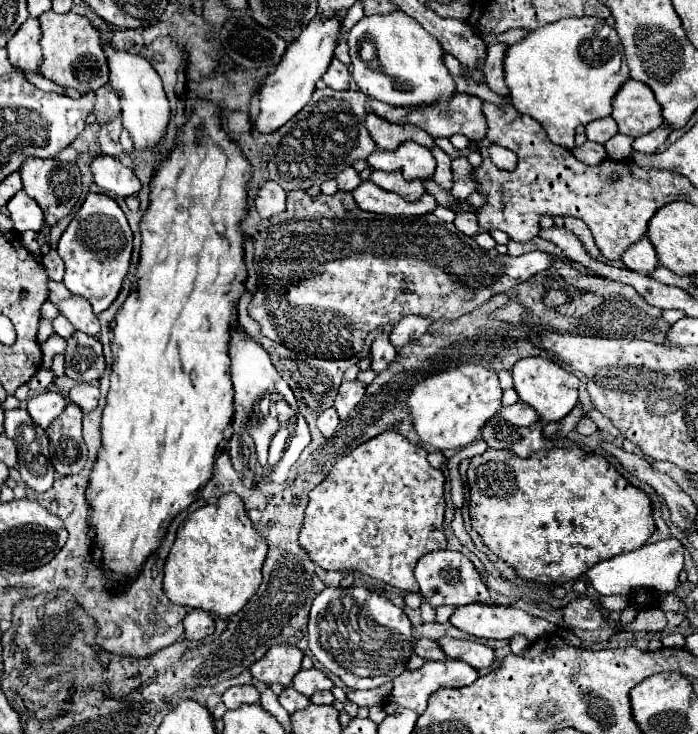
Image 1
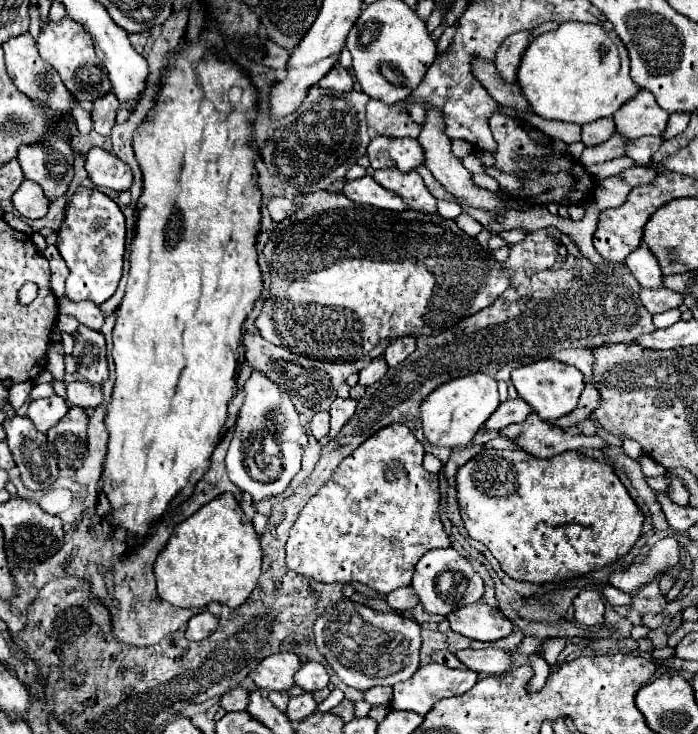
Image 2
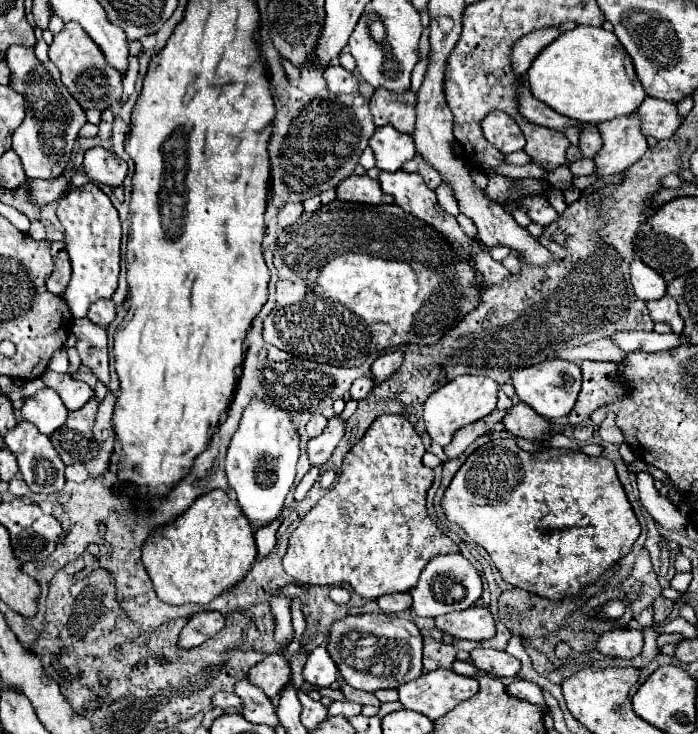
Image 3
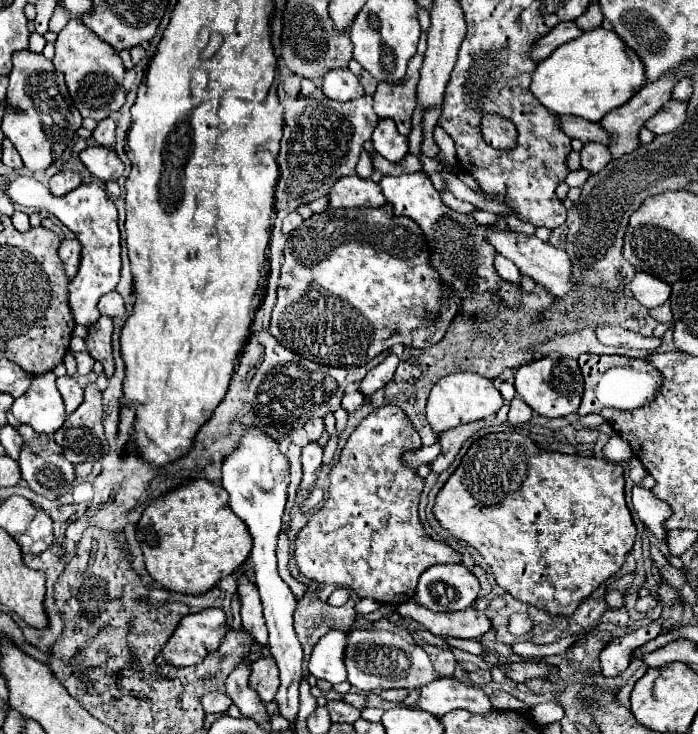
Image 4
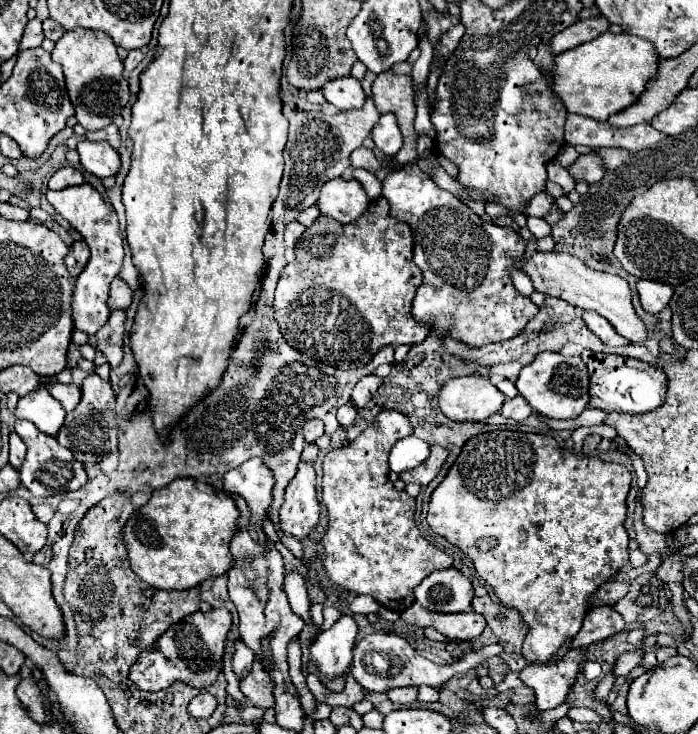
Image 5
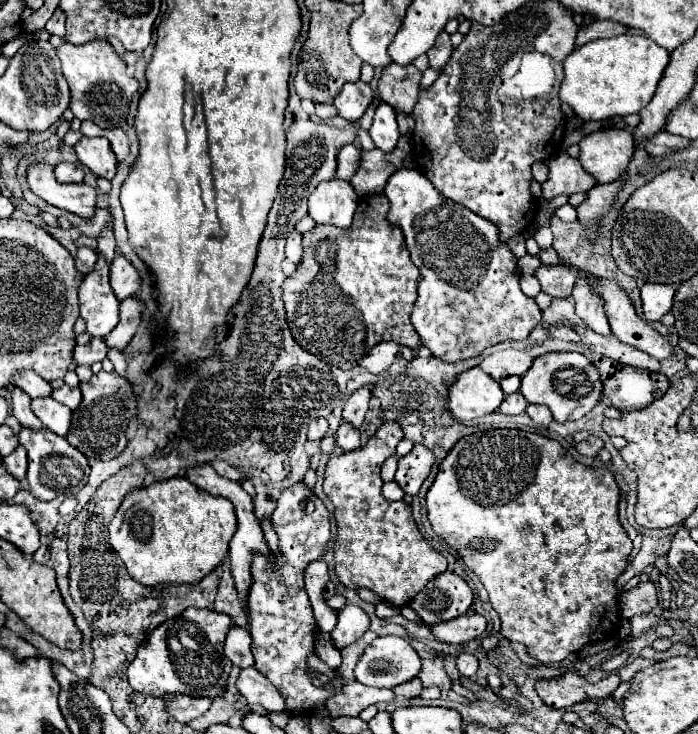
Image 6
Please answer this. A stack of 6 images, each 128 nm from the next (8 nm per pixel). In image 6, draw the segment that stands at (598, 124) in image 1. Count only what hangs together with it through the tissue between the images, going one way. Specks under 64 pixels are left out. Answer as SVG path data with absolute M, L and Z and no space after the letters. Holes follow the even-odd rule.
M566 152L552 156L548 160L548 166L550 166L550 174L548 174L548 180L542 184L544 198L588 192L596 184L592 182L592 176L588 176L584 168L580 168L580 162L570 158Z

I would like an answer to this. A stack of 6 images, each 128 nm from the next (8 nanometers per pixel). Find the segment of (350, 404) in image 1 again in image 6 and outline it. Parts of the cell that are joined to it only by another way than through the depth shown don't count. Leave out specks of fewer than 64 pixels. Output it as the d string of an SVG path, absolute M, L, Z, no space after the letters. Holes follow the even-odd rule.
M304 482L286 488L272 514L272 524L278 534L278 554L254 554L252 556L252 586L248 592L248 616L252 634L252 656L254 666L262 672L280 692L290 714L312 714L326 706L326 700L342 692L342 676L334 670L328 686L314 686L308 668L308 656L316 656L314 620L308 594L304 590L304 570L312 560L322 560L330 542L330 518L320 498L316 498ZM302 502L314 502L314 512L306 514Z

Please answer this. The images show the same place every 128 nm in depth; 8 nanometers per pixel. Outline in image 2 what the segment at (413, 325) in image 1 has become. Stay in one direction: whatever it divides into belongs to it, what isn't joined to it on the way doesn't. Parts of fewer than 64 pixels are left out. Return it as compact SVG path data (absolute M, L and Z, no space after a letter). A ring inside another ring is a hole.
M404 336L400 340L392 340L390 346L384 352L384 360L390 368L394 368L396 364L400 364L406 356L410 356L416 348L416 338L414 336Z

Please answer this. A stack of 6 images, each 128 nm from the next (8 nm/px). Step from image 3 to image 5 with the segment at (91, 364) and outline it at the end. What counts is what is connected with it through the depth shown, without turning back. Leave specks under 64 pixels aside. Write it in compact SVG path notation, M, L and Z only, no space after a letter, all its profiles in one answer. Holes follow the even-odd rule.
M112 310L112 316L104 328L96 334L98 348L108 358L108 364L116 368L122 360L122 338L124 338L124 324L126 324L126 310Z

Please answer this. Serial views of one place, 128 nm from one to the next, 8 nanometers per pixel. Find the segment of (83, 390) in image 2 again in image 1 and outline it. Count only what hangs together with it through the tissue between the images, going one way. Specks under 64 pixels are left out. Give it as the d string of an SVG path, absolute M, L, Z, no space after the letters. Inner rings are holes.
M76 384L70 390L70 398L74 404L78 404L82 410L92 412L98 406L98 398L100 398L100 390L96 384Z

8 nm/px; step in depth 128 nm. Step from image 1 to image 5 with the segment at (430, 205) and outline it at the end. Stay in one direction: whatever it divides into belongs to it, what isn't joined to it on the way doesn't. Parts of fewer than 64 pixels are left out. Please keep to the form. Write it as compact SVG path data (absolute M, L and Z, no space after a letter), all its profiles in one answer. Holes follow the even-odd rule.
M334 178L322 186L316 206L322 216L334 218L342 224L352 224L364 212L364 208L368 208L368 202L370 200L364 196L364 188L360 188L354 178Z

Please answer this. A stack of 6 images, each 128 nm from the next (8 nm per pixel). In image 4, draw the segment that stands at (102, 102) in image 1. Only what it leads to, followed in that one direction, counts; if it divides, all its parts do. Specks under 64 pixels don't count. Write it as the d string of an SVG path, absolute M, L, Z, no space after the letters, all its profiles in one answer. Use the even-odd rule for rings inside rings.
M112 118L102 120L102 122L96 126L96 130L92 132L92 138L96 140L96 144L112 148L112 146L116 144L116 138L114 138L114 128L116 128L116 124L114 124L114 120L112 120Z

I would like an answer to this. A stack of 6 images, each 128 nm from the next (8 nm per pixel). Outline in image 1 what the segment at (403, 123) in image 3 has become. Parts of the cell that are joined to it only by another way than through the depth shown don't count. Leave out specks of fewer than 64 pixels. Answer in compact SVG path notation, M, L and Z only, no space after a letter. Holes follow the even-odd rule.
M372 112L366 116L366 128L368 128L372 140L376 142L376 146L384 148L384 150L394 150L404 140L414 140L430 150L436 146L432 136L428 132L416 128L414 124L392 124Z

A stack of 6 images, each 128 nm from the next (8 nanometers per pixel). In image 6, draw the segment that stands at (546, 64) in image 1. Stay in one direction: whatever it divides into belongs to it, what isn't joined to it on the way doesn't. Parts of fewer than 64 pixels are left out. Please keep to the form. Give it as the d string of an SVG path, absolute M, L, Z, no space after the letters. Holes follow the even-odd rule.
M624 34L624 36L616 36L616 38L592 40L588 44L580 46L578 50L574 50L566 58L566 62L564 62L566 78L560 86L560 100L570 104L574 114L586 122L588 120L606 120L612 116L626 116L626 114L640 112L640 108L644 108L652 100L668 62L670 62L670 52L646 36Z

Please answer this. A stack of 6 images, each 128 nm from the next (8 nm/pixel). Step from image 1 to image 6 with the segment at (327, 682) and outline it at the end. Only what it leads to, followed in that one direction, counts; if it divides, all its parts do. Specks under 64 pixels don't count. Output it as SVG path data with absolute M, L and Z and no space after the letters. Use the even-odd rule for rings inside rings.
M348 604L344 610L340 610L338 614L338 624L332 630L332 642L338 650L350 646L352 642L356 642L360 636L364 636L364 632L370 628L370 618L368 614L356 606L356 604Z

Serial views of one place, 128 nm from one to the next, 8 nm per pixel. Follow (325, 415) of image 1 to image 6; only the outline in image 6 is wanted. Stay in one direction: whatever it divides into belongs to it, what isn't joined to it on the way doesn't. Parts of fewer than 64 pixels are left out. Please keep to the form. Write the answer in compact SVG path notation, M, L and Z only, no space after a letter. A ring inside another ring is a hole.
M318 418L308 426L308 440L322 440L326 436L326 430L328 430L326 418Z

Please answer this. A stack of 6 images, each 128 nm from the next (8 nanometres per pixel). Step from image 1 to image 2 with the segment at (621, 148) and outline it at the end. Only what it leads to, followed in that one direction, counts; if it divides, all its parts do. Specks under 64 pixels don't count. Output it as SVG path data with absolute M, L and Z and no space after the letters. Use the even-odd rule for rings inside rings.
M638 138L628 148L628 154L636 164L648 164L652 154L660 148L660 144L662 144L662 138Z

